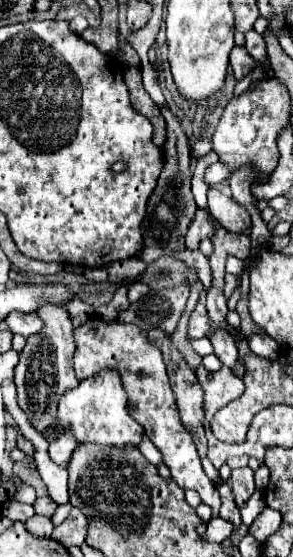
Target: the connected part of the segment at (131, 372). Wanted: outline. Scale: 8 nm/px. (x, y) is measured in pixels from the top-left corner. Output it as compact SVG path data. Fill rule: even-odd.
M93 316L83 326L75 328L73 332L76 342L76 351L73 357L76 377L79 380L85 380L105 368L115 370L121 376L123 388L129 396L131 416L145 428L147 438L161 450L163 464L171 470L173 480L183 490L187 490L187 488L197 490L201 500L213 508L213 518L215 518L219 514L219 504L221 504L217 488L203 472L193 436L181 424L177 400L169 386L169 378L165 372L161 352L149 344L145 330L141 330L133 324L123 324L117 320L105 322L101 318Z

